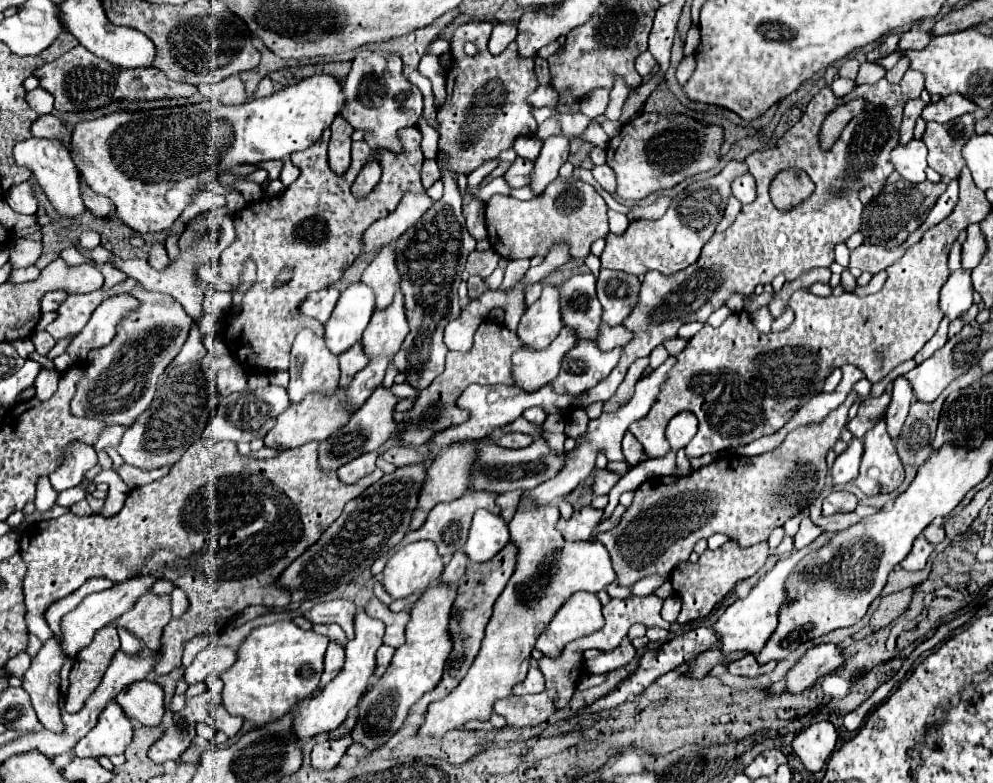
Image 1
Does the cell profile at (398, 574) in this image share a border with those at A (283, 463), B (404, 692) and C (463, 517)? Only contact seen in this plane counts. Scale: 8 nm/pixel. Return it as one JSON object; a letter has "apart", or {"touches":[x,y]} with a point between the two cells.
{"A":"apart","B":{"touches":[429,587]},"C":{"touches":[425,539]}}

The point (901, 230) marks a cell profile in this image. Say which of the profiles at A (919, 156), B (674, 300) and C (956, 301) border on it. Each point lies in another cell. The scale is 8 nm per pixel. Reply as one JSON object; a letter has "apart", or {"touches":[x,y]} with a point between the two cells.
{"A":{"touches":[912,182]},"B":{"touches":[861,218]},"C":"apart"}

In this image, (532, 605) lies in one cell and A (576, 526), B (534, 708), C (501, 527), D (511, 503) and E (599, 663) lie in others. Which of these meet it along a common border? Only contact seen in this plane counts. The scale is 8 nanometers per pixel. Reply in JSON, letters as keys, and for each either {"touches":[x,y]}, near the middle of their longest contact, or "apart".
{"A":{"touches":[564,538]},"B":{"touches":[496,700]},"C":{"touches":[509,531]},"D":{"touches":[517,508]},"E":"apart"}

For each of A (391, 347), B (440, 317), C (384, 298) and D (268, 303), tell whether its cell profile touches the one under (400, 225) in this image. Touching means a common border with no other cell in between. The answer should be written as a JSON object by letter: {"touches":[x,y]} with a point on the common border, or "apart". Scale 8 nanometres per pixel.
{"A":"apart","B":{"touches":[415,222]},"C":{"touches":[384,246]},"D":{"touches":[386,216]}}

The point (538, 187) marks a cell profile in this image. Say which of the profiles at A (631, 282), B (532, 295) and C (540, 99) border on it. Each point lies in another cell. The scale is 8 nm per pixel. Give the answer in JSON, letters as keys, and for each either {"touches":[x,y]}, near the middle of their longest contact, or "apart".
{"A":"apart","B":"apart","C":"apart"}

